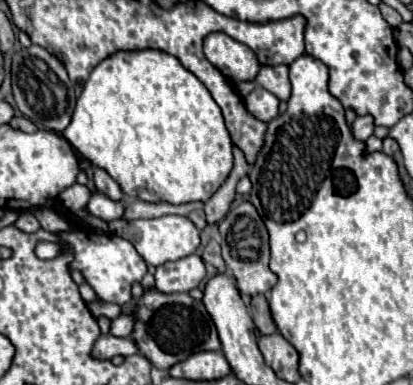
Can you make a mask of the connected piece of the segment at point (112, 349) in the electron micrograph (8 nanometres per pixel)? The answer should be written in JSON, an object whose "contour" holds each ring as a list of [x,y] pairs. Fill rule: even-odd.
{"contour":[[[101,335],[95,343],[93,355],[99,359],[111,359],[115,355],[124,357],[138,353],[138,348],[133,352],[133,339],[131,337],[115,337],[115,335]]]}

